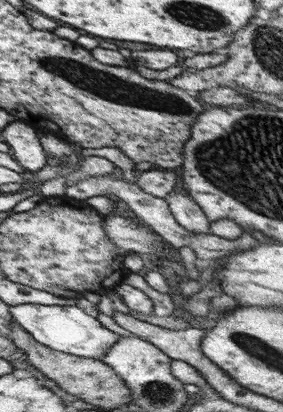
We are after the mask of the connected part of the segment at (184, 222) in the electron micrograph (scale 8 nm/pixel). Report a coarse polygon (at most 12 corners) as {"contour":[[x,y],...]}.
{"contour":[[177,189],[164,199],[182,228],[199,236],[211,223],[190,195]]}

